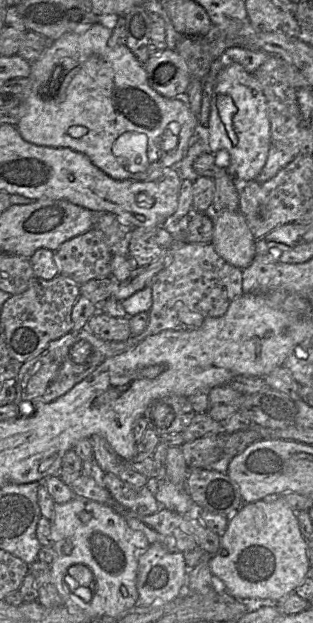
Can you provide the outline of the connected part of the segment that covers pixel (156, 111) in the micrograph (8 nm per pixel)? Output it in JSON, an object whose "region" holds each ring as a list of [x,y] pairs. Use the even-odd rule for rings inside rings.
{"region":[[[100,19],[100,22],[95,23],[85,29],[79,29],[74,32],[67,33],[60,38],[50,42],[49,46],[46,48],[43,54],[37,60],[31,63],[31,72],[28,76],[28,93],[21,103],[22,116],[17,123],[16,128],[21,137],[29,143],[53,148],[70,148],[76,152],[83,153],[91,160],[94,165],[96,165],[99,169],[101,169],[113,179],[156,181],[162,177],[164,168],[172,167],[184,158],[188,147],[190,146],[191,138],[198,134],[199,121],[187,103],[187,94],[176,98],[166,98],[162,96],[150,87],[148,84],[148,77],[144,69],[144,65],[139,63],[139,61],[125,44],[116,46],[109,45],[109,39],[112,35],[113,25],[114,19]],[[50,82],[51,85],[55,84],[56,82],[58,83],[58,89],[53,96],[51,96],[52,92],[46,90],[46,86]],[[166,129],[169,129],[174,135],[178,137],[178,144],[176,148],[171,151],[165,151],[162,148],[163,134]]]}

